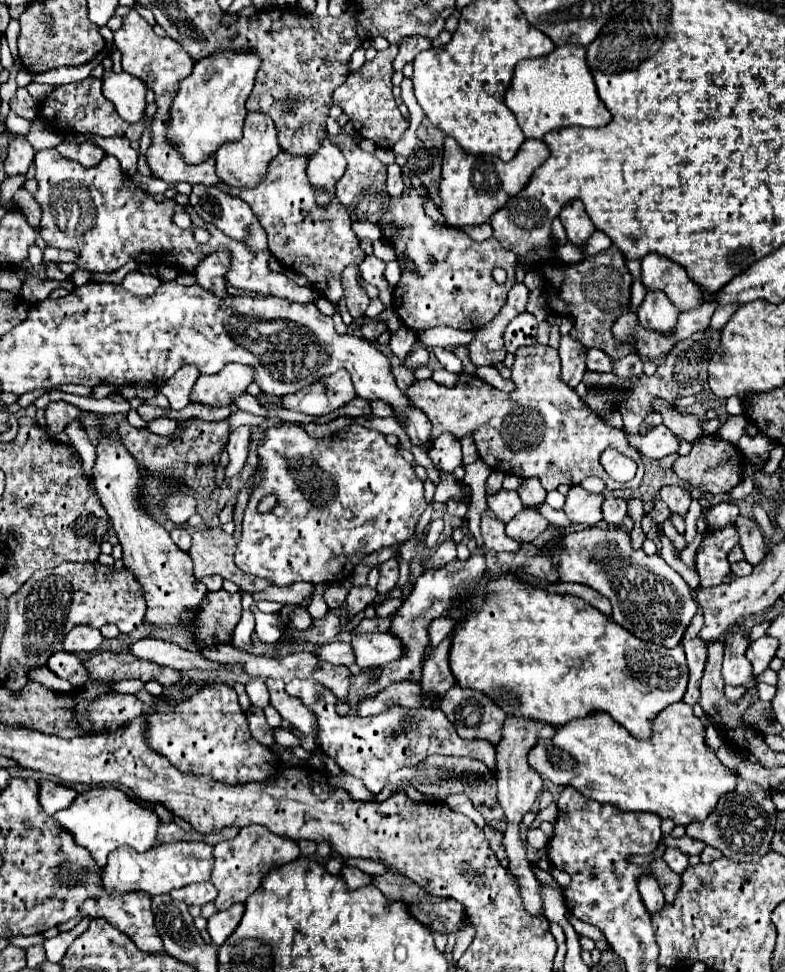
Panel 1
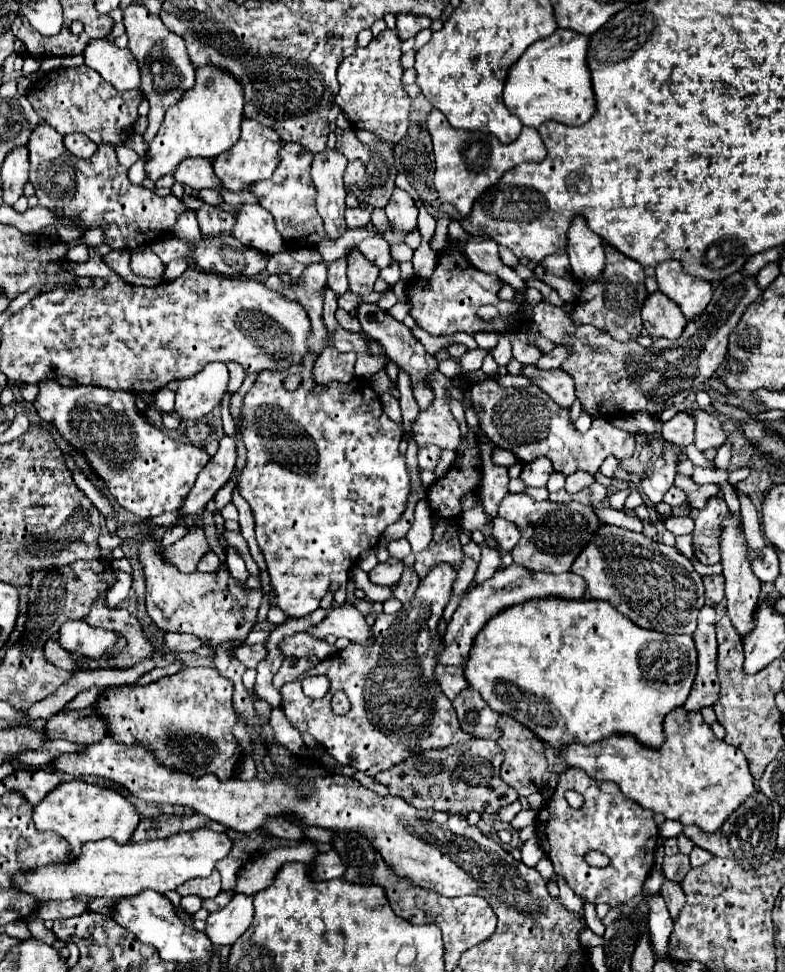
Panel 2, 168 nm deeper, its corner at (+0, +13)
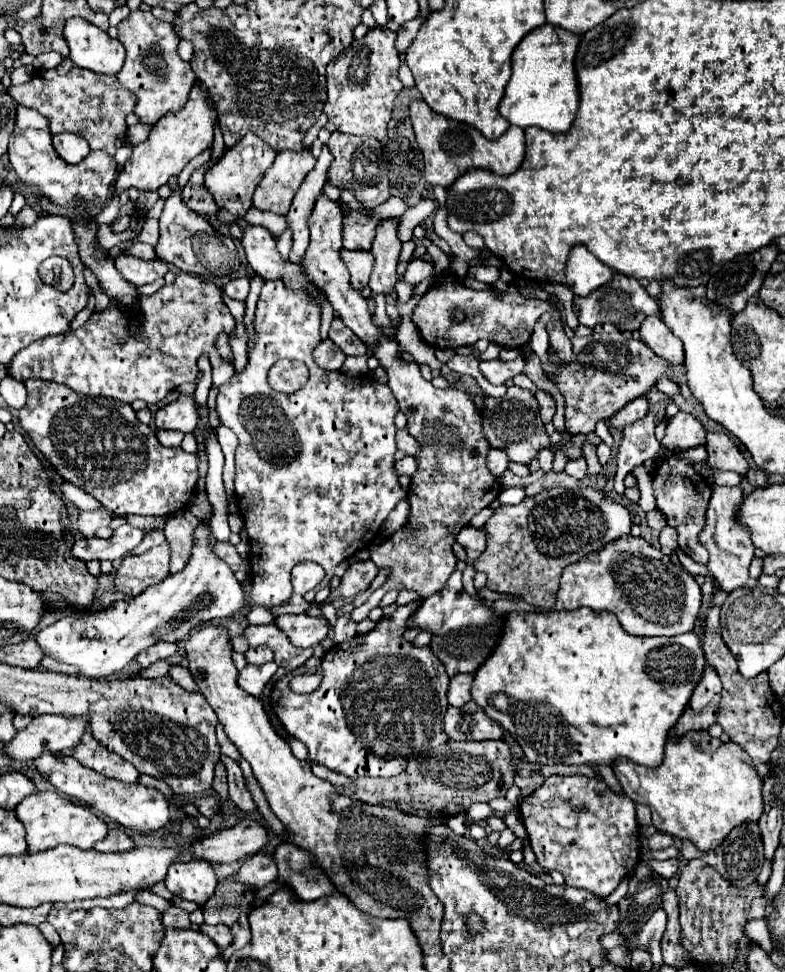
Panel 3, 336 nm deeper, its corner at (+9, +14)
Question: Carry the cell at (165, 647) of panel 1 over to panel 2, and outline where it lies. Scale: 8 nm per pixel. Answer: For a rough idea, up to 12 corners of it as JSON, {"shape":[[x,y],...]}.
{"shape":[[241,645],[233,651],[239,661],[255,669],[265,657],[265,645]]}

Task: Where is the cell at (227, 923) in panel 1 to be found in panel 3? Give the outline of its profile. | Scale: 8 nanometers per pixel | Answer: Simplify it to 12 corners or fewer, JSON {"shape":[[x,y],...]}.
{"shape":[[200,924],[200,932],[208,934],[220,950],[232,944],[226,924]]}

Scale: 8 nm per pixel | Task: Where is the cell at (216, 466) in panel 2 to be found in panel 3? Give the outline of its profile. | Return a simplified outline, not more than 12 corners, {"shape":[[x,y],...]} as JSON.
{"shape":[[120,526],[112,538],[80,538],[72,554],[118,560],[132,552],[146,530]]}

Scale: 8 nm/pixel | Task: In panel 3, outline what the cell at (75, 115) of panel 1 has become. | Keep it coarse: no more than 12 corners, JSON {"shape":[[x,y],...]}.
{"shape":[[72,60],[8,88],[50,132],[110,156],[136,106],[116,76]]}

